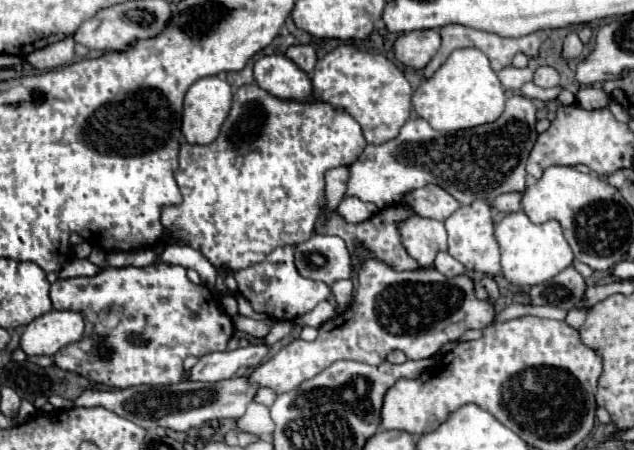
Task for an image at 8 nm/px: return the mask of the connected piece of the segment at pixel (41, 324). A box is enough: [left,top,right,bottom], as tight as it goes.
[21,310,85,356]

